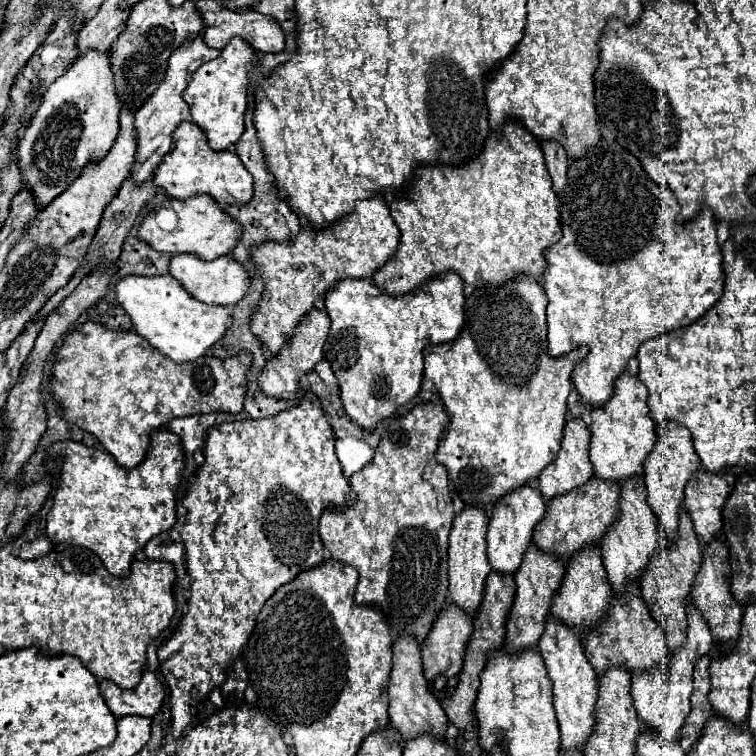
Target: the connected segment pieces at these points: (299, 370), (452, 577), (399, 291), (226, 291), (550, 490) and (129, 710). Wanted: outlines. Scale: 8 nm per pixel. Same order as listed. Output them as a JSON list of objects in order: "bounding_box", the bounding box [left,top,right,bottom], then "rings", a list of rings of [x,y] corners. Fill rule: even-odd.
[{"bounding_box":[257,310,329,400],"rings":[[[311,310],[295,328],[293,338],[281,348],[281,352],[277,356],[273,356],[267,366],[263,368],[263,372],[257,376],[259,388],[263,394],[271,396],[271,398],[279,398],[279,400],[295,400],[299,394],[299,380],[303,374],[309,374],[315,370],[315,364],[323,360],[323,344],[327,340],[329,334],[329,316],[327,312],[321,310]]]},{"bounding_box":[449,508,491,616],"rings":[[[465,508],[455,520],[453,530],[449,534],[449,598],[451,604],[461,606],[463,612],[475,616],[475,610],[479,610],[479,602],[483,600],[485,580],[491,572],[489,560],[487,560],[487,516],[479,508]]]},{"bounding_box":[373,122,561,296],"rings":[[[507,122],[503,124],[503,130],[501,134],[491,134],[487,138],[487,144],[483,148],[483,152],[471,160],[467,166],[461,166],[461,168],[451,168],[451,166],[421,166],[415,170],[415,176],[413,176],[413,182],[409,186],[409,194],[411,194],[411,200],[405,200],[405,198],[397,198],[389,204],[389,210],[391,210],[391,216],[397,224],[397,228],[401,230],[401,242],[399,242],[399,250],[395,254],[395,258],[391,258],[391,262],[387,262],[383,268],[379,268],[377,274],[373,274],[373,282],[377,288],[381,288],[381,292],[389,294],[389,296],[403,296],[403,294],[411,294],[413,290],[417,290],[421,284],[429,282],[431,278],[443,274],[443,272],[455,272],[461,276],[461,280],[473,288],[499,288],[499,286],[505,286],[509,284],[511,280],[517,278],[517,274],[527,274],[529,278],[535,278],[537,282],[541,280],[541,276],[545,274],[547,270],[547,262],[545,262],[545,250],[549,246],[553,246],[555,242],[559,242],[561,238],[561,224],[559,224],[559,202],[557,202],[557,196],[551,188],[551,178],[547,174],[547,168],[545,168],[545,160],[543,160],[543,152],[541,152],[541,142],[531,134],[527,132],[521,124],[517,122]]]},{"bounding_box":[169,254,251,306],"rings":[[[177,254],[177,256],[171,258],[169,274],[173,278],[177,278],[183,284],[183,288],[193,298],[197,298],[199,302],[205,302],[205,304],[233,306],[233,304],[237,304],[245,296],[245,292],[251,286],[251,274],[249,274],[249,270],[241,262],[237,262],[235,258],[231,258],[231,254],[219,256],[219,258],[209,260],[209,262],[207,260],[199,260],[193,254]]]},{"bounding_box":[537,418,593,500],"rings":[[[575,418],[565,426],[555,462],[537,478],[539,492],[545,500],[567,494],[591,480],[593,466],[589,462],[589,438],[589,428],[581,418]]]},{"bounding_box":[99,670,165,718],"rings":[[[151,670],[143,672],[139,686],[133,690],[123,690],[115,686],[115,682],[111,680],[101,680],[99,686],[107,706],[117,718],[123,718],[129,714],[151,718],[159,712],[165,698],[165,686],[157,680],[157,676]]]}]

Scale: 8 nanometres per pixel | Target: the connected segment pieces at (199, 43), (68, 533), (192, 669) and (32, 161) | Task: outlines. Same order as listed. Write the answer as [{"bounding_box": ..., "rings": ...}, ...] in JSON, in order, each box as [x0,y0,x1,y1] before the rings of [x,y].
[{"bounding_box":[131,34,221,182],"rings":[[[197,34],[193,40],[187,40],[183,42],[169,58],[169,66],[165,70],[165,78],[163,82],[159,82],[159,88],[151,94],[151,98],[147,98],[147,102],[137,110],[135,114],[135,128],[139,132],[139,142],[137,142],[137,154],[135,154],[135,164],[131,168],[133,176],[137,182],[141,180],[147,180],[151,178],[153,170],[159,166],[161,158],[171,150],[171,142],[173,142],[173,132],[175,128],[183,122],[183,120],[189,120],[191,118],[191,110],[187,106],[187,102],[183,100],[183,90],[187,88],[187,82],[191,80],[191,76],[195,74],[195,70],[217,58],[221,54],[221,50],[215,50],[215,48],[209,48],[205,42],[203,42],[203,36]]]},{"bounding_box":[47,430,185,578],"rings":[[[155,430],[151,438],[153,440],[145,460],[133,470],[125,470],[123,466],[113,462],[111,454],[107,454],[101,448],[87,448],[79,442],[57,444],[57,452],[63,454],[63,462],[61,462],[59,488],[55,490],[53,508],[47,514],[47,536],[53,544],[63,544],[69,540],[75,546],[85,546],[103,560],[105,568],[113,576],[127,578],[127,574],[131,572],[131,562],[135,558],[135,552],[141,550],[153,536],[171,530],[177,522],[175,496],[185,470],[183,442],[179,442],[179,436],[171,434],[169,430]]]},{"bounding_box":[157,400,353,738],"rings":[[[309,400],[271,418],[227,422],[209,430],[203,448],[205,462],[197,472],[197,482],[183,500],[187,516],[177,522],[183,524],[179,532],[185,542],[187,572],[191,576],[189,612],[181,620],[179,630],[157,652],[169,686],[175,738],[193,722],[197,706],[209,698],[213,688],[225,682],[227,668],[241,656],[263,604],[297,574],[323,562],[319,518],[327,508],[341,508],[353,502],[353,492],[343,478],[333,444],[335,434],[327,416],[323,416],[319,404]]]},{"bounding_box":[17,50,121,208],"rings":[[[87,50],[81,58],[77,58],[77,62],[47,88],[45,100],[41,100],[41,106],[33,114],[31,124],[25,130],[25,136],[19,140],[17,156],[19,156],[23,182],[35,194],[39,208],[45,208],[55,196],[59,196],[81,174],[87,162],[103,158],[103,154],[107,154],[107,150],[113,146],[119,134],[121,102],[115,94],[115,74],[111,70],[109,56],[111,56],[109,50],[107,52]]]}]

